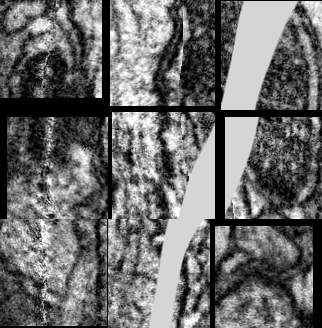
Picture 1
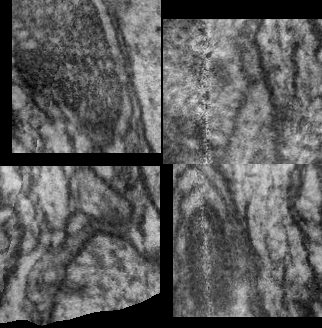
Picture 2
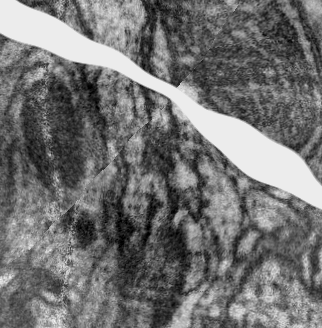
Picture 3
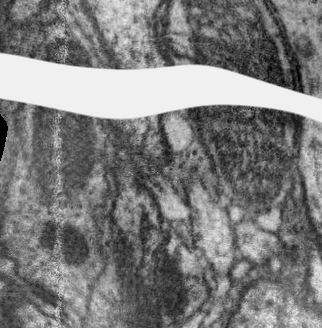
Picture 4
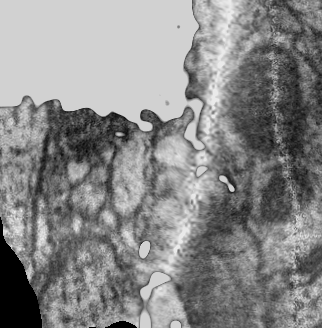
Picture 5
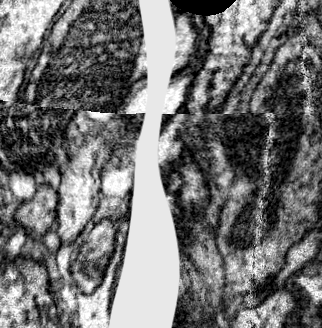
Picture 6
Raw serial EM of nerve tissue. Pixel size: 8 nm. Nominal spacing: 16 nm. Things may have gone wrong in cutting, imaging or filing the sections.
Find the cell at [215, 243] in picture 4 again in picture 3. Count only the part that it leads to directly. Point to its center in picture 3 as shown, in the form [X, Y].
[220, 200]

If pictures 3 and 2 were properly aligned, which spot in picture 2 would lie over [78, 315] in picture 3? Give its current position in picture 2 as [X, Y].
[227, 161]

